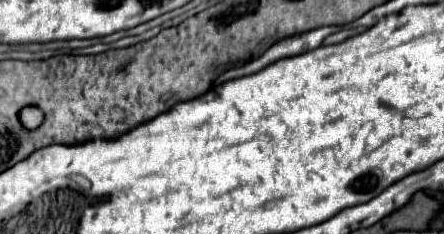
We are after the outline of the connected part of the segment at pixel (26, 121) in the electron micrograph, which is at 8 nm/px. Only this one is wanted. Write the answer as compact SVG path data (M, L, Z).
M33 106L23 108L23 112L21 112L21 122L23 122L25 128L37 128L37 126L43 122L43 112L41 112L39 108L33 108Z

